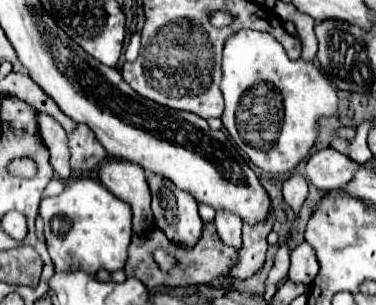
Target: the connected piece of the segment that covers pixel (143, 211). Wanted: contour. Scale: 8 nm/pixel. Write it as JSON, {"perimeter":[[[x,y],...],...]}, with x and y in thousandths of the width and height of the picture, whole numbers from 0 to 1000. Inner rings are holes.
{"perimeter":[[[285,518],[263,551],[263,590],[301,643],[348,669],[359,761],[402,748],[402,643],[386,590],[386,557],[370,538]]]}

